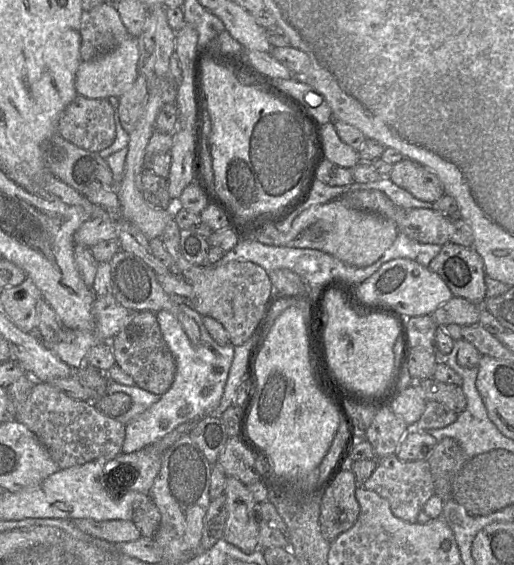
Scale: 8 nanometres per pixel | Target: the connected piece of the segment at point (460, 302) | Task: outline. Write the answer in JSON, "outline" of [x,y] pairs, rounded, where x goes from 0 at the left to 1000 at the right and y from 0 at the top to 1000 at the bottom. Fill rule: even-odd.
{"outline":[[[883,524],[852,543],[839,559],[852,577],[868,577],[872,573],[911,577],[932,570],[936,540]]]}

